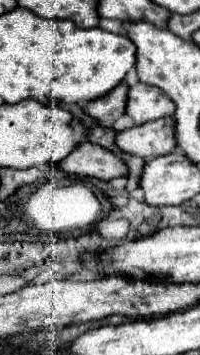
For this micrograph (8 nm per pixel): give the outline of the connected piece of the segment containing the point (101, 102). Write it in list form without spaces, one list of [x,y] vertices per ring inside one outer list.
[[[121,83],[111,93],[103,95],[103,97],[99,97],[95,101],[89,101],[83,109],[91,117],[99,119],[101,125],[109,127],[109,125],[113,125],[125,113],[125,107],[127,107],[127,91],[129,91],[129,85],[127,83]]]

